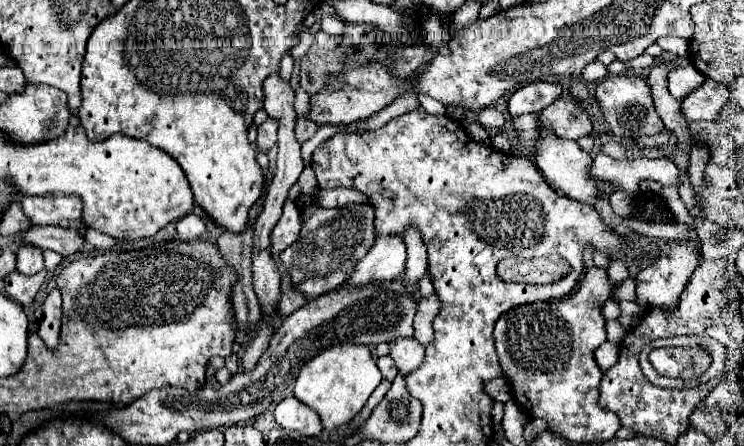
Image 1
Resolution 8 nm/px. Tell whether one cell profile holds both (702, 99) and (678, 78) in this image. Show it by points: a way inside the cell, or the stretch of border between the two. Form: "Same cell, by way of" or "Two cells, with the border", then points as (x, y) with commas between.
Two cells, with the border (680, 103), (683, 100), (686, 100), (687, 96), (691, 95), (691, 92), (697, 91), (705, 83), (706, 78)

